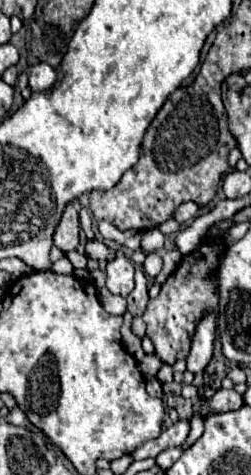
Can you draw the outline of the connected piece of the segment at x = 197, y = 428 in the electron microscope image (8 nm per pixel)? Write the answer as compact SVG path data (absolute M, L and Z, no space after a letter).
M194 415L190 419L190 425L191 425L191 429L190 429L189 435L186 439L186 442L183 444L183 447L185 447L185 449L188 449L189 447L191 447L191 445L193 445L193 443L195 443L195 441L199 437L201 437L201 435L204 432L203 419Z

